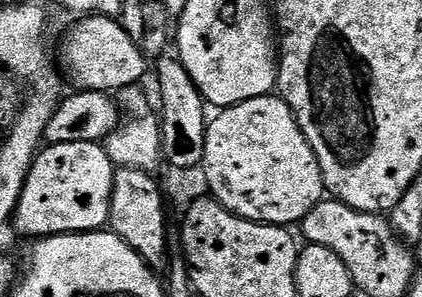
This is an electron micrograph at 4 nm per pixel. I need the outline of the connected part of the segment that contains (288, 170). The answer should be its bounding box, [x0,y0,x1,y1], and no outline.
[203,94,327,226]

